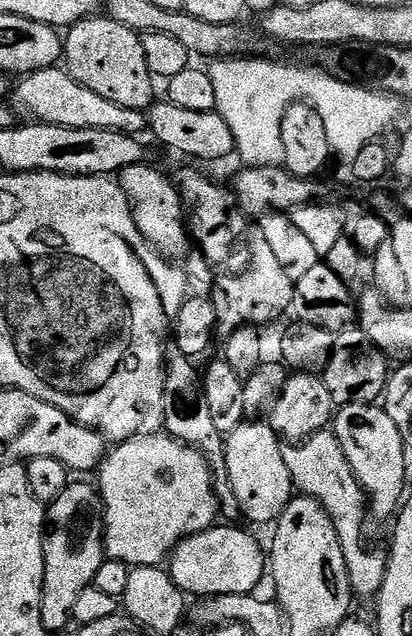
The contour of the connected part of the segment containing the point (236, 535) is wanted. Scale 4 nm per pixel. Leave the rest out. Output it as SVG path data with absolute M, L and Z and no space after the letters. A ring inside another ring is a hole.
M219 523L197 535L187 537L171 552L169 572L173 583L185 595L198 599L221 595L255 593L269 569L269 557L251 533L235 523ZM223 524L223 525L222 525Z

